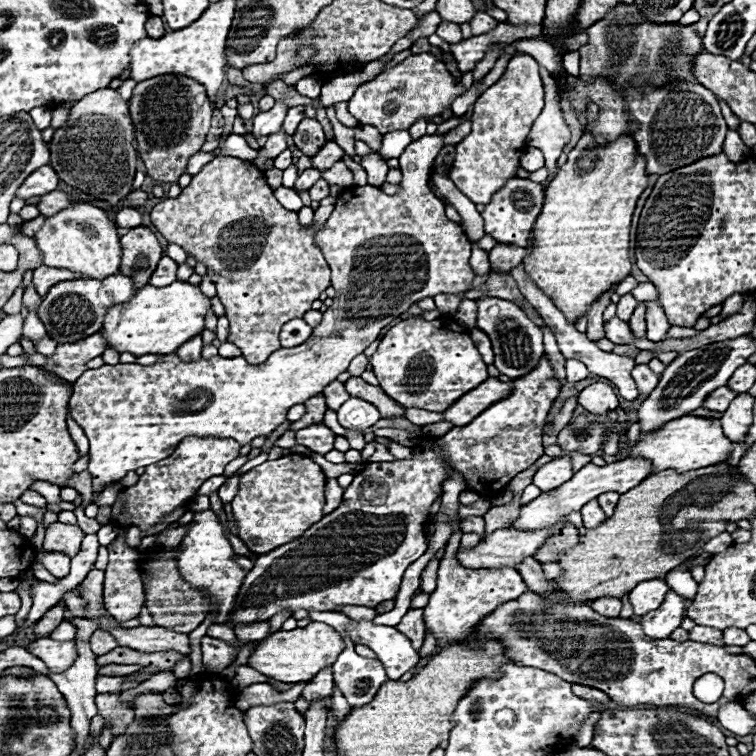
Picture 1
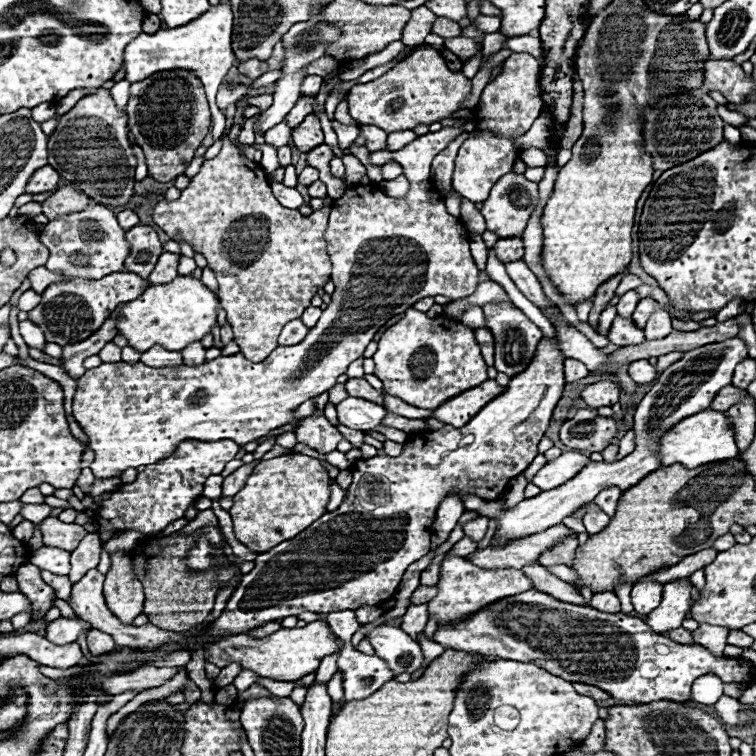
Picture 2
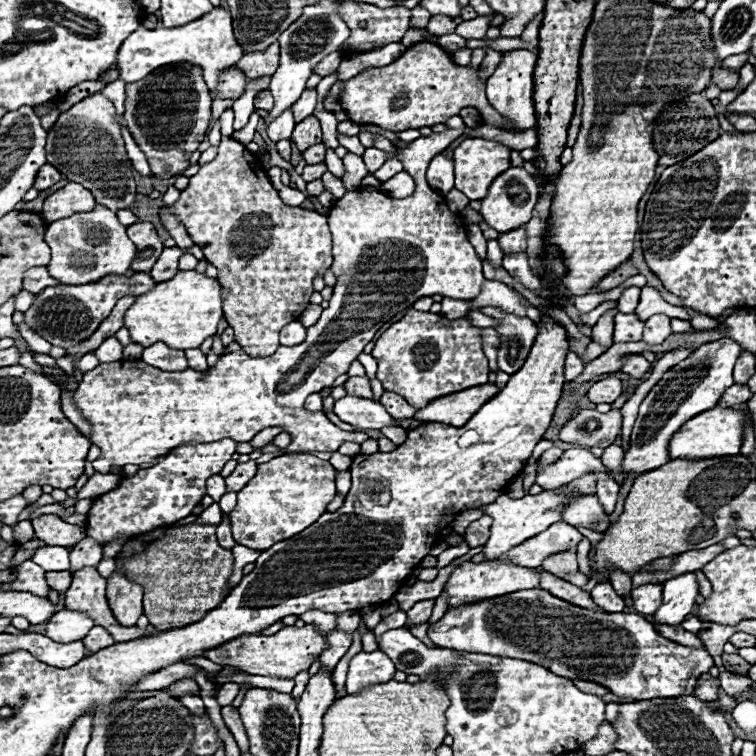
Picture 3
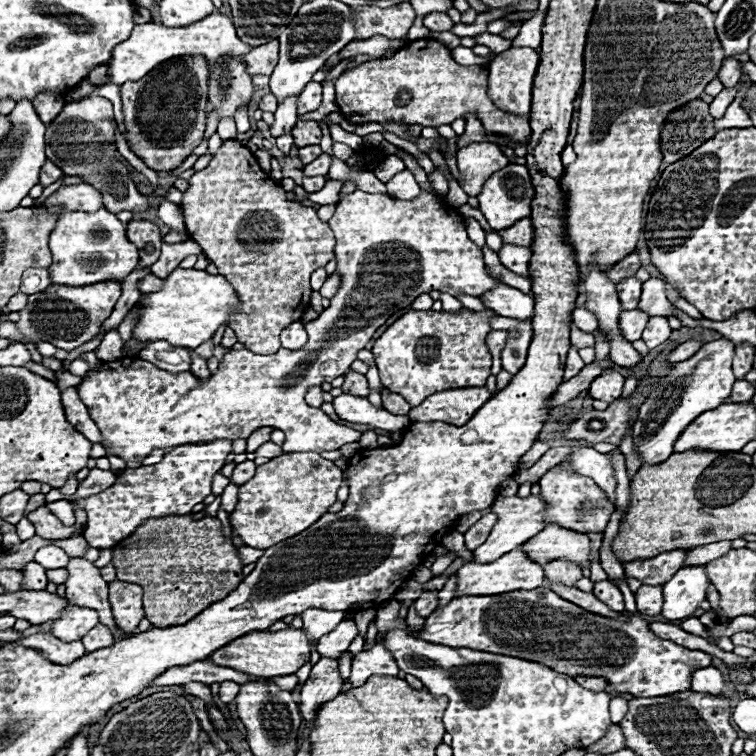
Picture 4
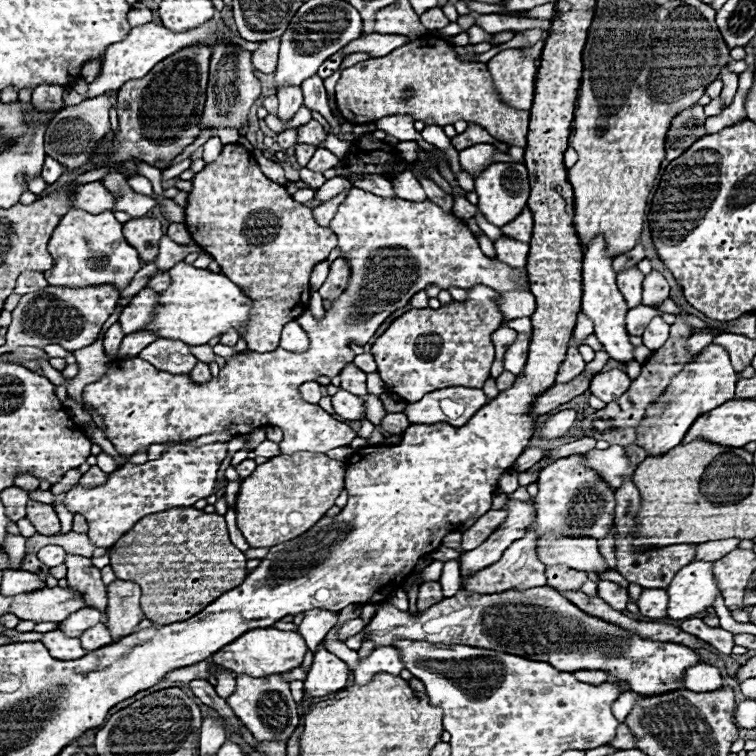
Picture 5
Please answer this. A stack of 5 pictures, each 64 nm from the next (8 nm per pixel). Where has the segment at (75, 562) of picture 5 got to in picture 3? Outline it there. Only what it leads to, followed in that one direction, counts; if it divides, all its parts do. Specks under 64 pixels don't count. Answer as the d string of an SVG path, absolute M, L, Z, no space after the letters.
M86 566L72 576L70 590L66 592L66 608L90 616L94 624L106 628L116 642L130 642L146 638L148 634L156 634L154 626L148 626L146 630L138 626L120 626L106 602L106 580L96 572L94 566Z

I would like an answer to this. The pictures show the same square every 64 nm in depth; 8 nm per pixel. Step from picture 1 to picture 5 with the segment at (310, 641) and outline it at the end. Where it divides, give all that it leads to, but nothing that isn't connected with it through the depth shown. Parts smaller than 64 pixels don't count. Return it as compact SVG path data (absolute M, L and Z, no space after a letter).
M262 628L262 630L250 630L242 634L238 640L226 644L222 650L212 654L212 662L216 666L228 668L236 674L250 674L250 676L266 676L266 674L284 674L302 664L302 658L306 654L306 642L298 632L286 632L276 628Z

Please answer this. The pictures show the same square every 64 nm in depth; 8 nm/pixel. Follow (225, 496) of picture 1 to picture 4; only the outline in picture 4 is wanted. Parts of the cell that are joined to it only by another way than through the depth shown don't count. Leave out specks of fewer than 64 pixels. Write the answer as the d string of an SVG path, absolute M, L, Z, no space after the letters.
M246 460L242 464L236 464L232 476L230 476L230 482L236 484L236 486L242 486L242 482L248 482L256 472L256 464L252 460Z

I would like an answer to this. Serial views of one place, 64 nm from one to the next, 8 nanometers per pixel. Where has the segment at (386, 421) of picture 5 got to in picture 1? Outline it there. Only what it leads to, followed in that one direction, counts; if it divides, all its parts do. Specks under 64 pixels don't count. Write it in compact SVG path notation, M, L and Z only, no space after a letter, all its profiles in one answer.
M350 398L340 406L338 420L348 430L366 430L380 420L380 414L374 404L360 398Z

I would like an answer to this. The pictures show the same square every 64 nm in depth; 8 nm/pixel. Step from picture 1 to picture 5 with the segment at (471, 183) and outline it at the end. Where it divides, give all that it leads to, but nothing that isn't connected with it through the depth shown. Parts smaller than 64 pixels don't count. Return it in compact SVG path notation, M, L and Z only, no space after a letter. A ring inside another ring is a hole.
M502 50L488 62L488 70L502 102L510 108L530 110L536 80L534 58L526 56L524 50ZM474 144L466 150L460 150L460 154L458 154L462 170L468 172L474 180L478 178L478 174L482 174L488 166L492 166L496 162L492 156L494 156L492 144Z

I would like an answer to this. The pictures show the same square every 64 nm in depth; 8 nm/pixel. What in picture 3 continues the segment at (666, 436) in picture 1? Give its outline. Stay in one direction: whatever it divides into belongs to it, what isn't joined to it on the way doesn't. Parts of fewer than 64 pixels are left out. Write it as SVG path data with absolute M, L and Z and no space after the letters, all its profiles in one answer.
M712 408L696 418L690 418L690 422L682 424L678 434L668 444L668 458L716 458L716 456L736 456L740 454L742 444L742 432L748 422L746 412L734 410L734 408Z

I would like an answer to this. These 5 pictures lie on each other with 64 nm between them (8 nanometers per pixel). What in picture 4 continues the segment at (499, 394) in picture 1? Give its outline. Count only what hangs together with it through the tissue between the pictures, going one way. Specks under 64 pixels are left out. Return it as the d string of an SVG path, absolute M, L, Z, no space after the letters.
M486 386L444 390L426 398L418 408L412 408L408 418L412 422L446 422L452 426L464 426L490 396L492 392Z

